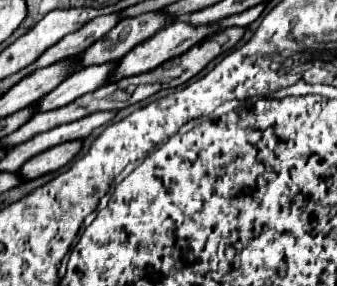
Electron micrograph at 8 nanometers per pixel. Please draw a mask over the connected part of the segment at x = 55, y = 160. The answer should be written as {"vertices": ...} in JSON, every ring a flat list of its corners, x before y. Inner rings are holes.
{"vertices":[[71,140,71,142,63,142,59,146,53,146,51,150,45,150,41,154,33,156,31,160,27,160,19,172,23,174,23,180,31,180,31,178,43,176,47,172,55,172,55,170,63,168,65,164,69,164,81,152,81,146,83,146,81,140,75,140,75,142]]}

